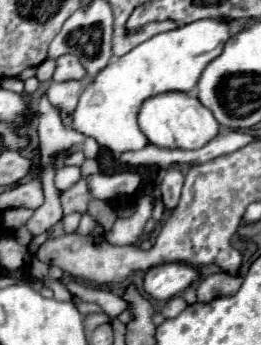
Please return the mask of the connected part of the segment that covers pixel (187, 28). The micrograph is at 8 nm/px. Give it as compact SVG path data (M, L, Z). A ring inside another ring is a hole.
M202 19L190 25L182 25L174 31L158 33L152 39L140 43L130 53L116 57L104 67L88 85L84 85L78 107L72 113L72 129L94 137L98 145L108 147L114 157L124 151L142 149L148 139L138 127L140 105L154 95L166 91L192 91L200 79L204 67L222 53L226 39L230 37L226 19Z

